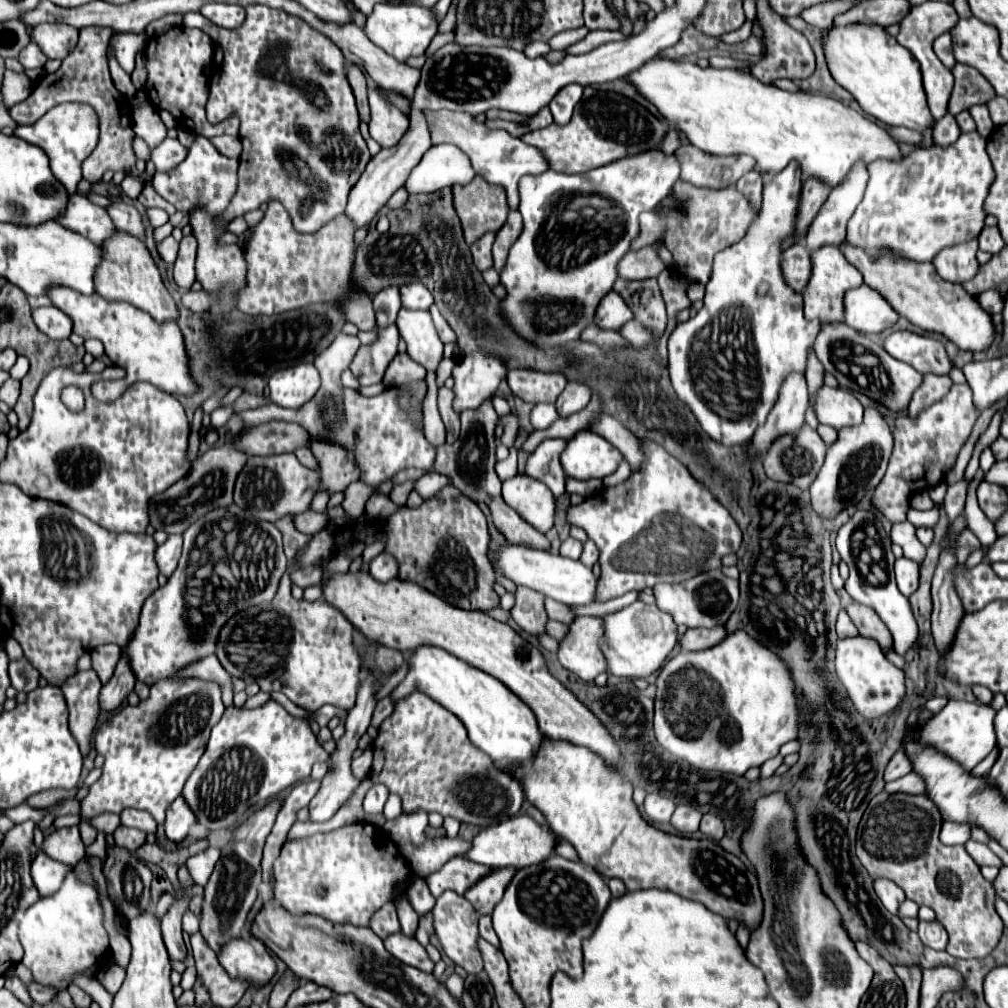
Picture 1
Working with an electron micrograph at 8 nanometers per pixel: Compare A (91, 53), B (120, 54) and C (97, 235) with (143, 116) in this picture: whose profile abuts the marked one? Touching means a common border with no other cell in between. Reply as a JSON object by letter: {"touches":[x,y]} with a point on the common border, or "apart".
{"A":{"touches":[131,122]},"B":"apart","C":"apart"}

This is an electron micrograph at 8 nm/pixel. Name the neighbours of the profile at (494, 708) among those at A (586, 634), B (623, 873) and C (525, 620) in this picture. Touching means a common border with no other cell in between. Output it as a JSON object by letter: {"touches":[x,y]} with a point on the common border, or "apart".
{"A":"apart","B":{"touches":[533,758]},"C":"apart"}

